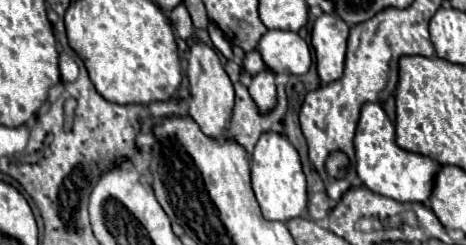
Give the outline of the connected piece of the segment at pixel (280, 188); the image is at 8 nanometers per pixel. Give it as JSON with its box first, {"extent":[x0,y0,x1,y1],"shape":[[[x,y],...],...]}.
{"extent":[252,131,308,223],"shape":[[[268,131],[258,139],[252,153],[252,189],[256,191],[262,215],[268,221],[286,223],[304,213],[308,197],[306,197],[306,177],[302,171],[302,163],[298,151],[280,133]]]}

